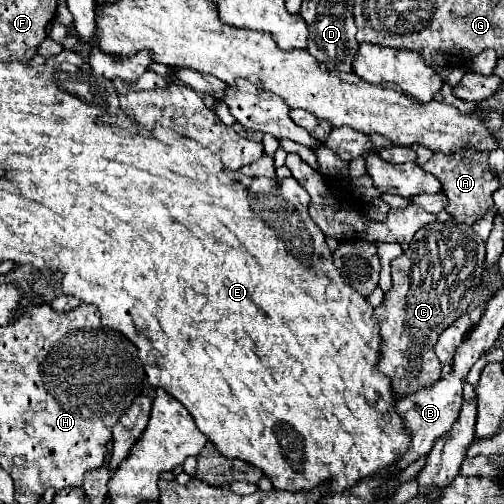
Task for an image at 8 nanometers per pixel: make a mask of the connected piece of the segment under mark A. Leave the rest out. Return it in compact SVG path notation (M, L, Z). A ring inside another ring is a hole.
M436 151L428 163L422 165L424 171L432 173L442 183L442 193L448 197L446 211L454 221L474 225L478 219L486 215L486 211L494 205L492 193L500 187L498 177L488 167L488 155L478 151L456 151L456 153L440 153Z

